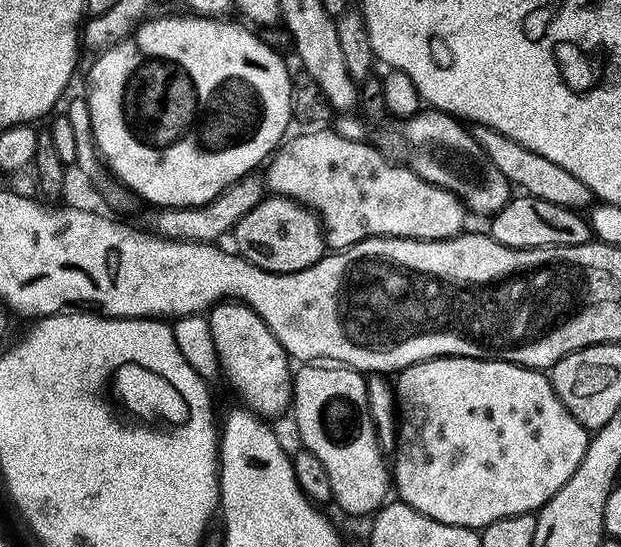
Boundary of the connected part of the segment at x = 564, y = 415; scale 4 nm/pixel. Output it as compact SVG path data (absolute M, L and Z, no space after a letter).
M431 358L425 362L416 362L399 371L394 378L395 405L398 407L398 433L394 454L396 454L396 470L394 466L394 490L399 501L413 506L418 512L451 526L467 526L469 528L485 528L494 521L512 518L519 514L531 514L545 506L574 476L578 464L588 447L589 431L580 426L563 406L562 400L555 394L549 375L543 370L531 370L528 366L516 366L512 362L498 362L486 358Z

